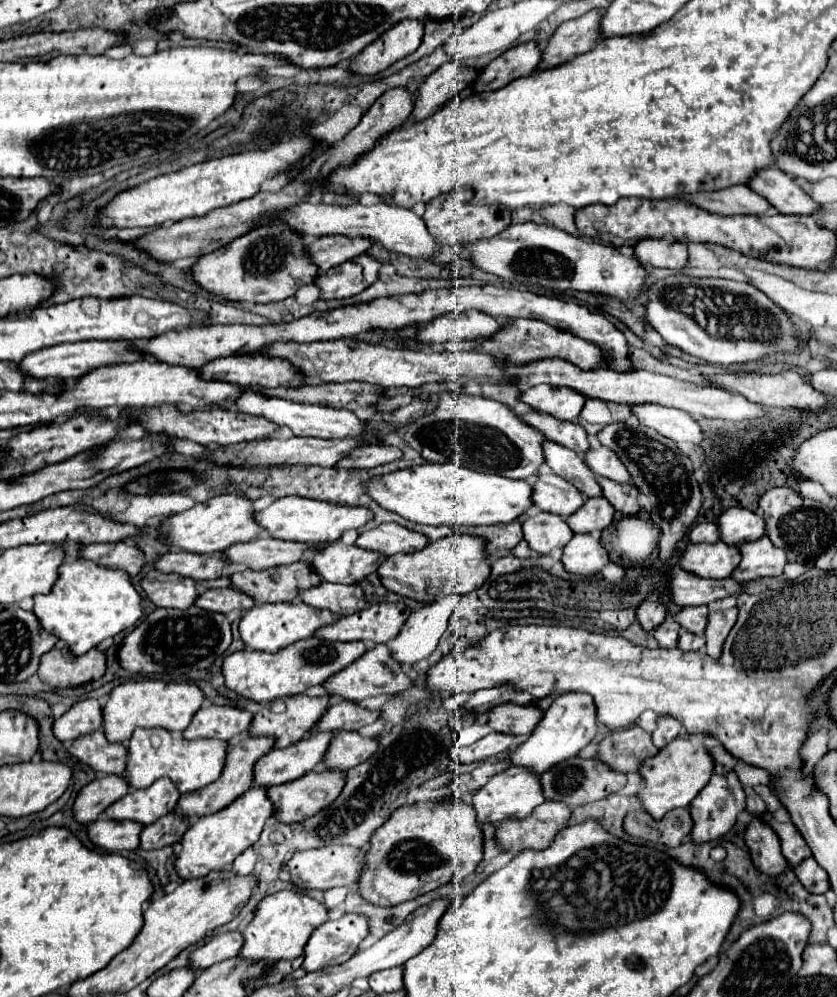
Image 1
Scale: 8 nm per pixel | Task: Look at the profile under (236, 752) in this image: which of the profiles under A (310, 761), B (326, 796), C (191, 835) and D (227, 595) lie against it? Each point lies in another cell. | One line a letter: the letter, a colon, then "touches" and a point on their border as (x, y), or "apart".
A: touches (256, 762)
B: apart
C: touches (224, 806)
D: apart

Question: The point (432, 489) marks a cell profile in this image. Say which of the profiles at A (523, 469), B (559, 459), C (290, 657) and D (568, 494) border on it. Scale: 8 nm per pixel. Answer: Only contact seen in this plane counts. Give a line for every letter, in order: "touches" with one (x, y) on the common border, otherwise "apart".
A: touches (474, 470)
B: apart
C: apart
D: touches (531, 495)

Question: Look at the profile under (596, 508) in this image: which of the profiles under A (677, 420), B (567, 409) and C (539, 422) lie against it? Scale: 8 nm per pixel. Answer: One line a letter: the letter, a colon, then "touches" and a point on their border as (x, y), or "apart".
A: apart
B: apart
C: apart

